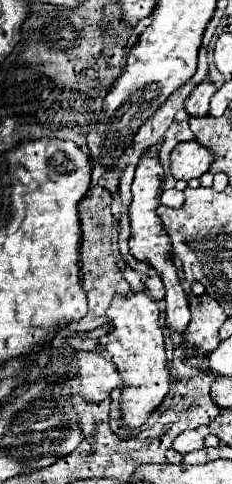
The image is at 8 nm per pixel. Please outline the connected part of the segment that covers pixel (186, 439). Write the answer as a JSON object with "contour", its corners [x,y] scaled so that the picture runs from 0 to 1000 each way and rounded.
{"contour":[[[810,888],[810,893],[776,897],[776,901],[750,909],[741,921],[750,921],[750,930],[776,934],[776,938],[810,938],[810,934],[888,926],[888,917],[879,917],[879,901],[871,901],[853,888]]]}

